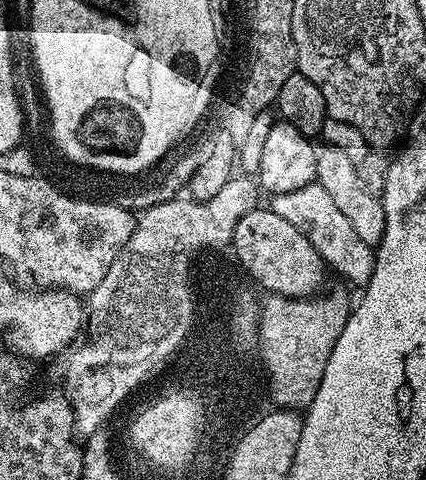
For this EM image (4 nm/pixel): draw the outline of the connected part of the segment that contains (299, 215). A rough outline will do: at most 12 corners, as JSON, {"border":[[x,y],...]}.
{"border":[[323,187],[272,194],[332,272],[369,282],[374,246]]}

